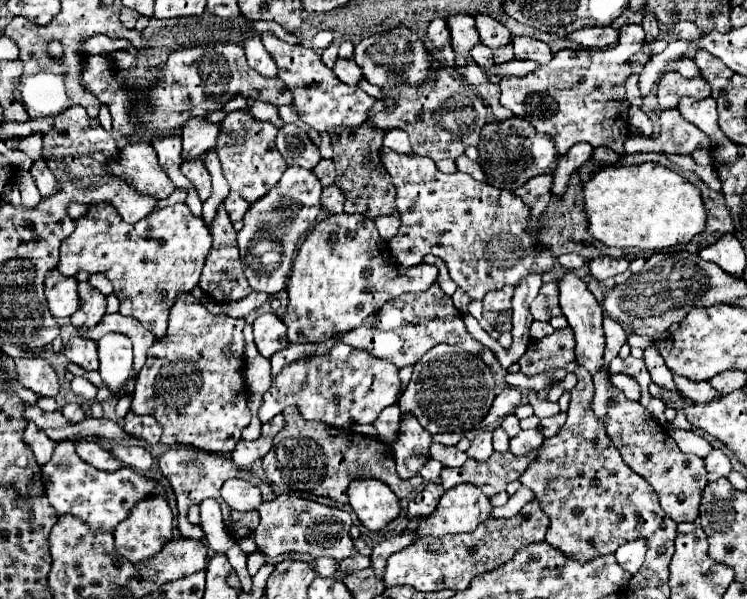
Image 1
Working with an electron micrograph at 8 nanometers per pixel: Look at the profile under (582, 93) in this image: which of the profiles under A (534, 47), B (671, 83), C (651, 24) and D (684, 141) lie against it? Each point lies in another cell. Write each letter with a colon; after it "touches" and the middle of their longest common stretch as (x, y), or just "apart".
A: touches (548, 62)
B: apart
C: touches (643, 32)
D: touches (623, 143)

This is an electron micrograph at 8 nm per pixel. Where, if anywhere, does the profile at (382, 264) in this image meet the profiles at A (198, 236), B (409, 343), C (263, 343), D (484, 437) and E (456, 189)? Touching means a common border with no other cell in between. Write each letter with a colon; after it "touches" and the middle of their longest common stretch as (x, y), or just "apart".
A: apart
B: touches (394, 298)
C: touches (286, 331)
D: apart
E: touches (397, 260)

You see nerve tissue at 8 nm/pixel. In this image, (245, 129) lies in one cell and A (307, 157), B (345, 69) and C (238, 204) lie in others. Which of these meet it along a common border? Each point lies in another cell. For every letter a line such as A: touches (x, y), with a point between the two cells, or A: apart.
A: touches (279, 150)
B: apart
C: touches (240, 195)

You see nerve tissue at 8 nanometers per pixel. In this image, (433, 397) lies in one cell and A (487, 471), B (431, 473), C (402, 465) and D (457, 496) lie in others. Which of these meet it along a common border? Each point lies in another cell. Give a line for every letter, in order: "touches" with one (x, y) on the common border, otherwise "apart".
A: apart
B: apart
C: touches (418, 421)
D: apart

